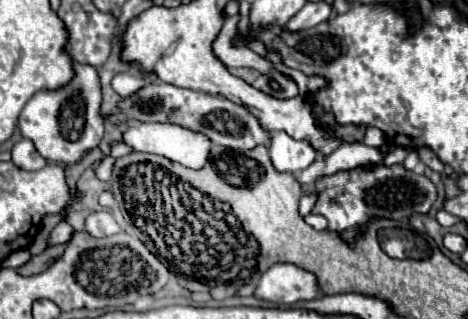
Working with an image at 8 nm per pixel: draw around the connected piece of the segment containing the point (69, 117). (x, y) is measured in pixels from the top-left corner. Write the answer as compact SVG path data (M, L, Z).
M74 62L74 78L68 86L54 92L38 92L22 110L18 128L24 138L30 138L48 162L70 164L78 162L86 152L94 150L102 142L104 122L100 116L100 80L94 66Z

